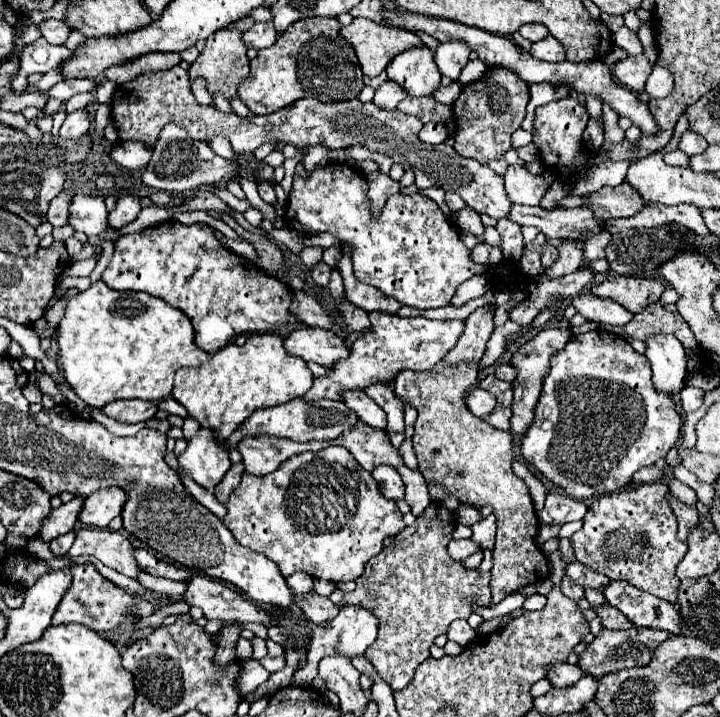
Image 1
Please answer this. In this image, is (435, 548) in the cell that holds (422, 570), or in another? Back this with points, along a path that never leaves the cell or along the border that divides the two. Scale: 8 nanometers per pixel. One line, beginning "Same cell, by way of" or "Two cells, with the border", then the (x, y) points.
Same cell, by way of (431, 561)

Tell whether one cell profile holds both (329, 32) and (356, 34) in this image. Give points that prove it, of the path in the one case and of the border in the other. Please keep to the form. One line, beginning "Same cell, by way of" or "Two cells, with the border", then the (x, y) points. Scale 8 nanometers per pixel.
Two cells, with the border (342, 27), (339, 32), (355, 49), (355, 54), (364, 75)

